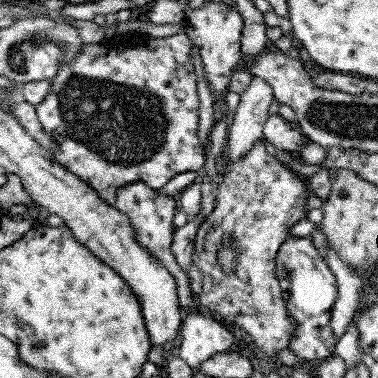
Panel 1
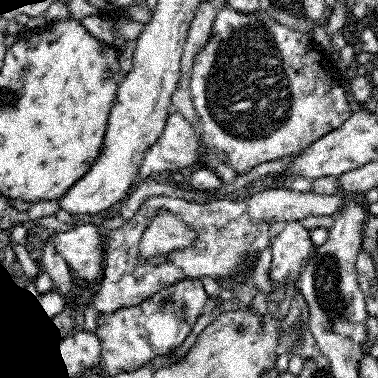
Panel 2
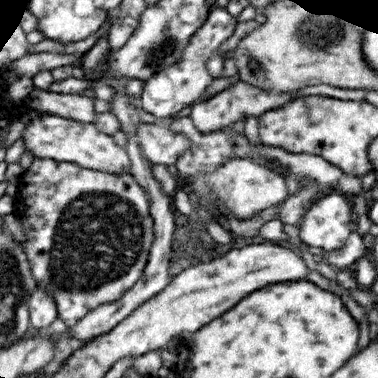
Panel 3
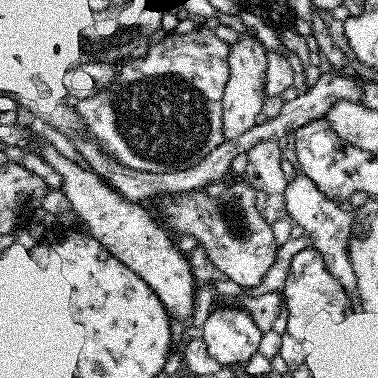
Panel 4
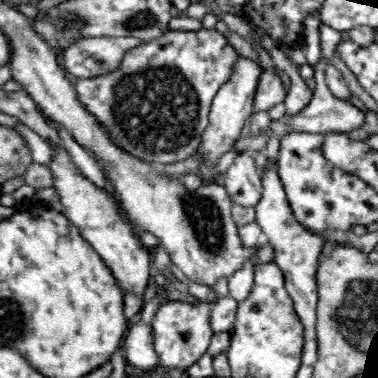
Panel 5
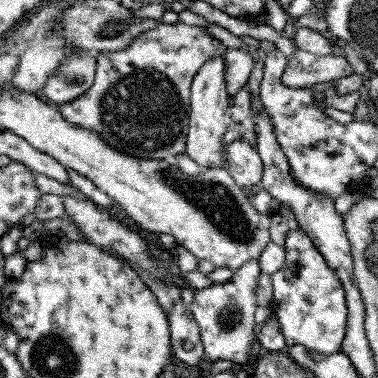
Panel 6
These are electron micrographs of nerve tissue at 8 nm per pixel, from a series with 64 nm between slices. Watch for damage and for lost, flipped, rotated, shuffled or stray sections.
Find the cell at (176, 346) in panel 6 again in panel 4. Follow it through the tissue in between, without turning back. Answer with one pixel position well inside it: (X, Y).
(199, 362)

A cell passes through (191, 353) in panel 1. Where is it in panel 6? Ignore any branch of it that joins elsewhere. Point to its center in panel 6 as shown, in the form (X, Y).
(227, 313)

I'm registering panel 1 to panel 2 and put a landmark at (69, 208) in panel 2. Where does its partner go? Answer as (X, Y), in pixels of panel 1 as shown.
(166, 332)

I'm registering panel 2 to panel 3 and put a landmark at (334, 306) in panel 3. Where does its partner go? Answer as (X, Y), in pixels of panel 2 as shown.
(26, 194)

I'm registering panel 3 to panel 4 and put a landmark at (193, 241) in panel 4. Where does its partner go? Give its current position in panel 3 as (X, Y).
(224, 236)

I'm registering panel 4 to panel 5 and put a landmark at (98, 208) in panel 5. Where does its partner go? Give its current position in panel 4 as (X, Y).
(127, 226)

